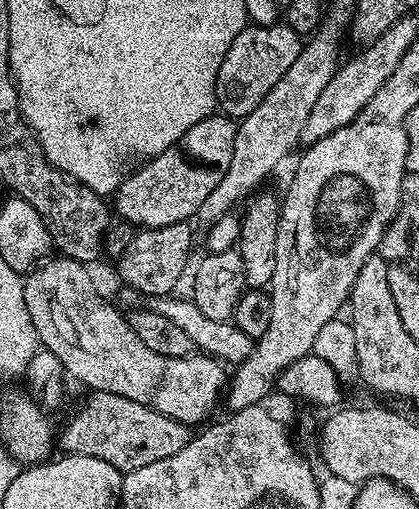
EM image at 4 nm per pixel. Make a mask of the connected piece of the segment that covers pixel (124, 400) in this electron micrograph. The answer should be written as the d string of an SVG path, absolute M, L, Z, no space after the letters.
M93 391L87 396L89 399L73 413L64 427L64 432L59 432L58 443L64 446L63 450L70 455L85 455L98 457L98 461L106 461L114 465L121 473L134 469L142 469L142 465L151 465L153 461L162 461L162 457L174 457L178 449L186 449L192 439L193 428L187 423L179 423L146 405L138 405L138 401L130 401L130 397L118 397L118 393L102 393Z

